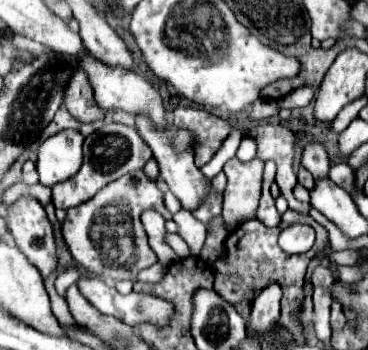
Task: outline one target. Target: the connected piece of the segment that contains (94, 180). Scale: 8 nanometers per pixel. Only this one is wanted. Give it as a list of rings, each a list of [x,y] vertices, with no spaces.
[[[104,124],[84,140],[84,164],[78,170],[78,174],[52,186],[52,204],[56,208],[68,210],[82,202],[88,202],[90,198],[96,196],[96,192],[100,192],[112,180],[144,168],[144,164],[150,158],[152,158],[152,150],[144,146],[144,140],[138,136],[136,128],[126,124]]]

